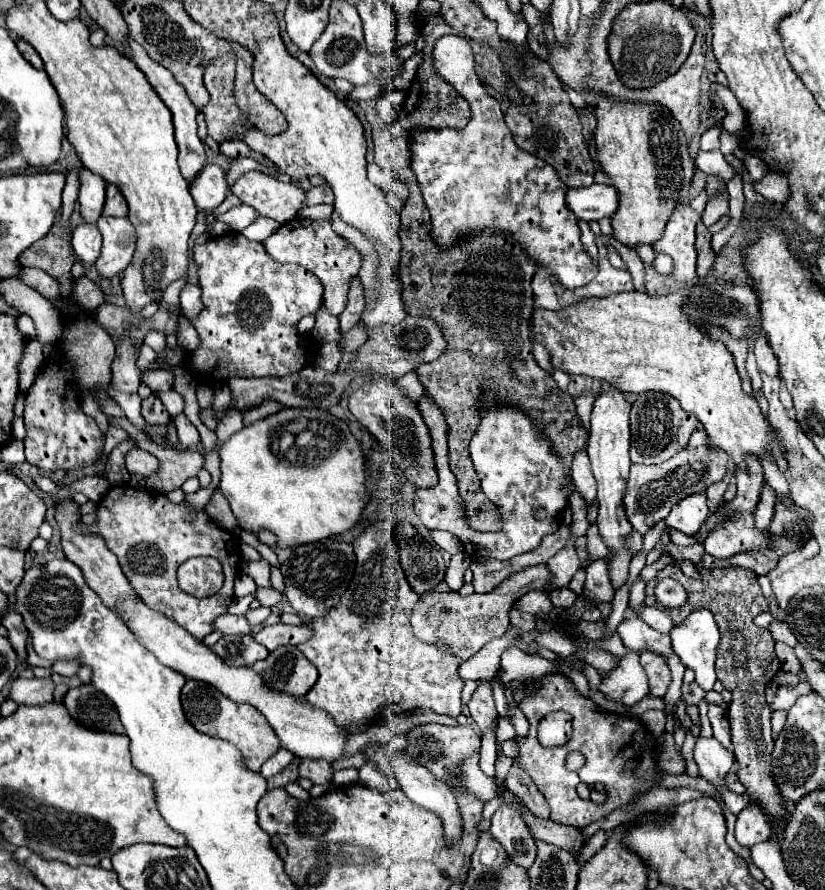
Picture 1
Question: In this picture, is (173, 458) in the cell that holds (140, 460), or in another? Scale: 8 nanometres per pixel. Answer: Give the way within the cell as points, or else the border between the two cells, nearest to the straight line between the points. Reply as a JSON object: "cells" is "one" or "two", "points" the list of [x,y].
{"cells":"two","points":[[136,446],[154,455],[159,460],[157,471],[149,478],[145,478]]}

